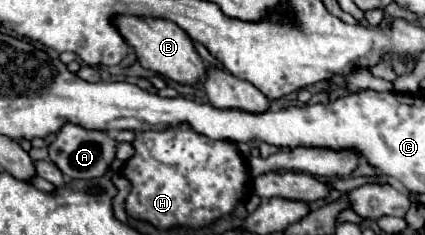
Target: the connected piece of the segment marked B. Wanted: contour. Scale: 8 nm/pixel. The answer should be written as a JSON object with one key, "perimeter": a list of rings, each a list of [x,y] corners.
{"perimeter":[[[121,16],[115,20],[115,26],[123,34],[123,38],[129,42],[129,46],[137,52],[137,58],[143,68],[163,74],[165,78],[179,84],[197,84],[201,82],[203,72],[207,72],[207,64],[195,50],[193,40],[177,24],[169,20],[161,20],[161,18]]]}

